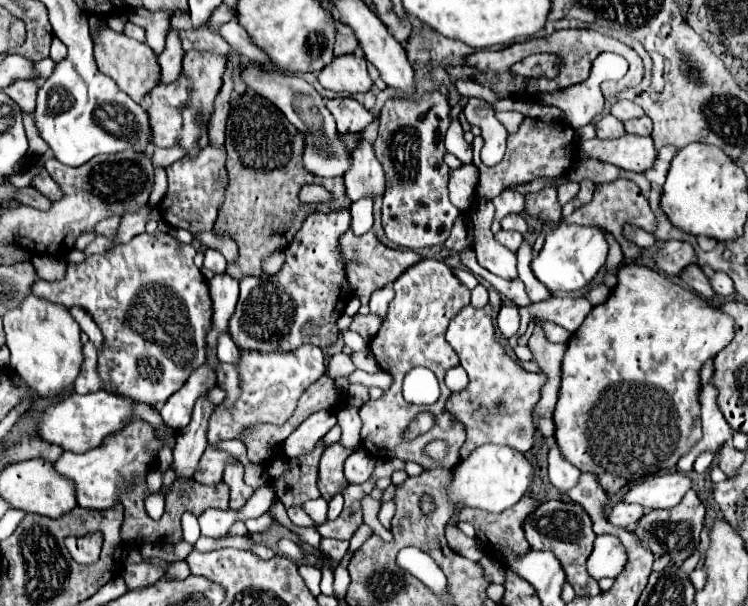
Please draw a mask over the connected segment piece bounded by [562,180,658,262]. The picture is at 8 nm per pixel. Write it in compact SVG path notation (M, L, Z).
M618 180L618 182L610 182L610 184L596 186L594 200L590 204L580 207L569 217L562 219L562 221L568 224L600 226L600 228L612 232L612 236L620 242L626 260L630 260L630 262L632 260L638 260L644 254L644 248L636 246L632 240L628 240L624 236L624 226L630 224L630 226L642 228L646 232L654 232L656 226L658 226L656 224L656 216L650 210L648 200L640 194L640 188L636 188L636 184L634 182L628 182L628 180Z

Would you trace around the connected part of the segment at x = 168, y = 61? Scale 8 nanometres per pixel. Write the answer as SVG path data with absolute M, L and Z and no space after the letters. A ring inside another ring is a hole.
M170 30L168 38L166 38L166 50L158 56L158 62L162 66L160 84L170 84L170 82L178 80L180 70L182 70L182 56L184 56L184 50L182 50L182 42L178 38L178 32Z

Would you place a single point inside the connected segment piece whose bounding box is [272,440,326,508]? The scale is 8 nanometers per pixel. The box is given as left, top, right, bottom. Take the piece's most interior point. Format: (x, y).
(298, 484)

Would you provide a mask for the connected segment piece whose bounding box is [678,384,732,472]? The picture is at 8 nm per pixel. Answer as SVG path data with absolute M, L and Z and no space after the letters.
M706 384L706 386L702 386L702 394L700 394L700 404L702 404L702 431L703 436L702 440L688 452L688 454L684 454L682 458L680 458L680 462L678 462L678 468L680 468L680 464L686 464L686 472L688 470L692 470L692 464L696 462L696 458L702 454L702 452L712 452L712 454L718 454L720 452L720 448L732 438L732 428L728 426L728 422L724 422L724 416L720 414L720 408L718 408L718 404L716 404L716 398L718 398L718 388L714 386L714 384Z

